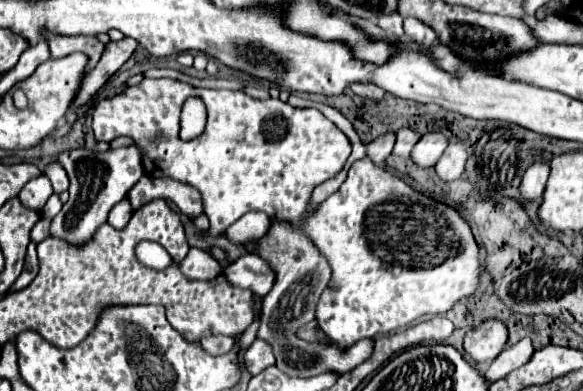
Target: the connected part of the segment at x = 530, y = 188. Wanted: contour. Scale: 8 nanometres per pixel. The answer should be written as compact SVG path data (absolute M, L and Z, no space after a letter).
M534 162L526 172L524 172L524 178L522 178L522 184L520 184L520 196L528 202L534 202L538 198L542 198L542 192L544 192L544 186L546 186L546 180L548 180L548 164L546 162Z

